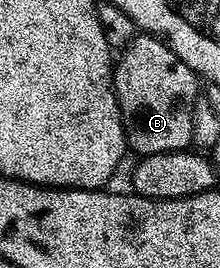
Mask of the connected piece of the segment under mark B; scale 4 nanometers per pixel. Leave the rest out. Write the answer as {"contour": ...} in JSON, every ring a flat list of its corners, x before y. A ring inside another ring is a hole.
{"contour":[[140,32,132,37,128,45,124,45,118,54,117,60,113,65,113,84,115,87,115,98,119,104,119,110,123,116,123,130,127,136,127,148,133,154,139,157,148,157,149,155,157,155,158,153,178,153,186,150,192,144,191,136,193,135,193,111,195,110,196,101,201,97,201,78,198,73,193,72,175,52,167,46,166,41,162,41,160,37,152,37,150,33]]}

